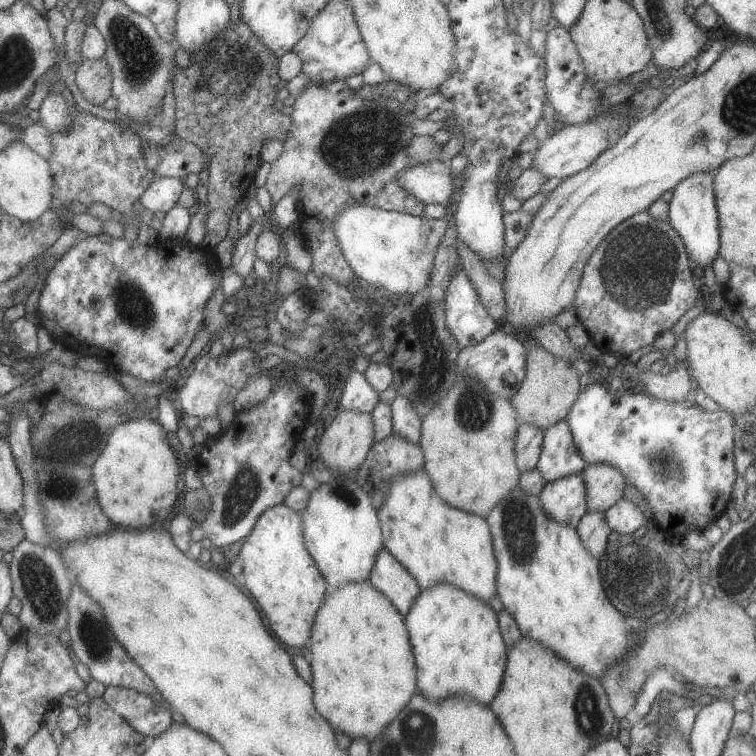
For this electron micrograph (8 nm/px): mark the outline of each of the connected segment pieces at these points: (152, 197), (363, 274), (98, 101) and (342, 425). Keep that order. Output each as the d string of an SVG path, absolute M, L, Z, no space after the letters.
M160 177L154 180L141 196L142 210L146 216L156 212L167 213L178 204L184 190L184 181L176 177Z
M365 204L348 206L334 218L334 234L359 283L394 297L406 293L416 296L428 286L438 246L447 228L445 218L412 216Z
M106 58L83 59L74 71L75 83L90 104L101 106L110 98L113 74Z
M343 410L322 434L321 440L317 444L316 464L328 466L328 469L336 473L356 472L362 466L362 462L366 462L366 457L374 443L372 415L356 412L356 410Z

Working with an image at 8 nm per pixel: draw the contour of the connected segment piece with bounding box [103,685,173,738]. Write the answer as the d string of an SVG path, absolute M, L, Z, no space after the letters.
M109 685L103 699L144 738L156 738L172 726L172 715L164 706L135 690Z

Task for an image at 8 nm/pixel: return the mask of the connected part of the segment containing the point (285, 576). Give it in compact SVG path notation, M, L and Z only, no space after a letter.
M270 506L254 524L239 553L246 590L266 616L273 634L292 648L308 647L311 629L329 584L304 546L302 516L289 506Z

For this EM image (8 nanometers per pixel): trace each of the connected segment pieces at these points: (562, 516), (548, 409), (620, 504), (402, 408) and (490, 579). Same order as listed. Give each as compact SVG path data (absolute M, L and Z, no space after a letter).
M582 473L545 483L539 497L542 510L548 518L574 528L577 528L588 511Z
M531 342L527 344L526 376L518 392L511 398L520 423L533 424L544 431L567 418L580 394L577 370L568 360L550 354L544 347Z
M622 498L605 510L604 516L610 530L618 534L632 535L640 526L649 527L648 520L639 506Z
M398 395L391 407L394 434L402 436L412 444L420 444L422 422L418 412L412 408L410 400Z
M426 469L412 474L410 472L398 474L398 478L394 476L388 486L386 500L378 508L377 514L385 548L410 572L421 590L428 590L434 584L452 584L490 605L491 598L497 595L496 572L498 572L490 526L485 518L452 508L450 504L440 500Z

